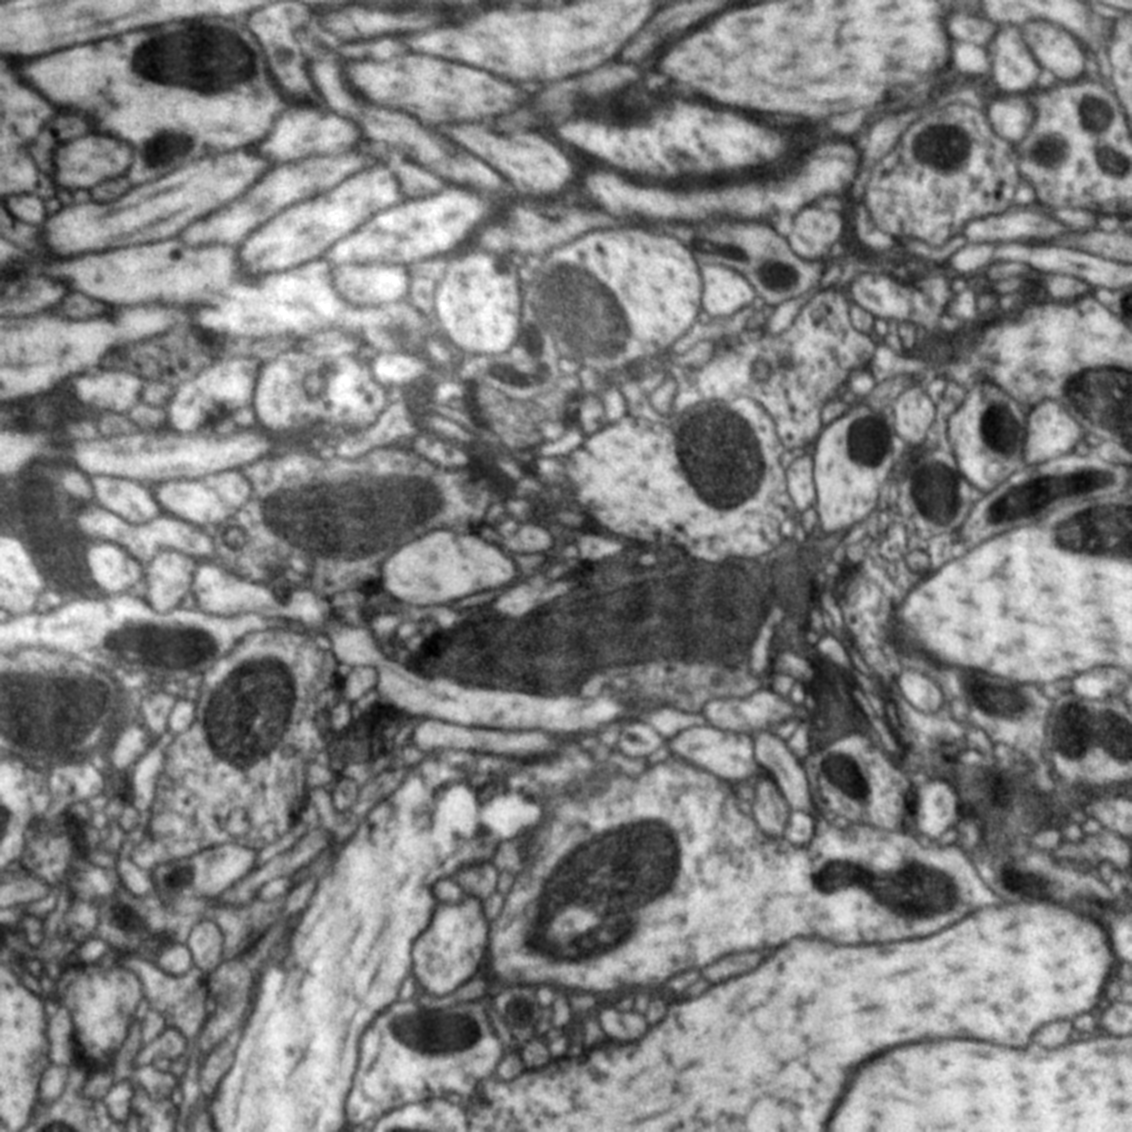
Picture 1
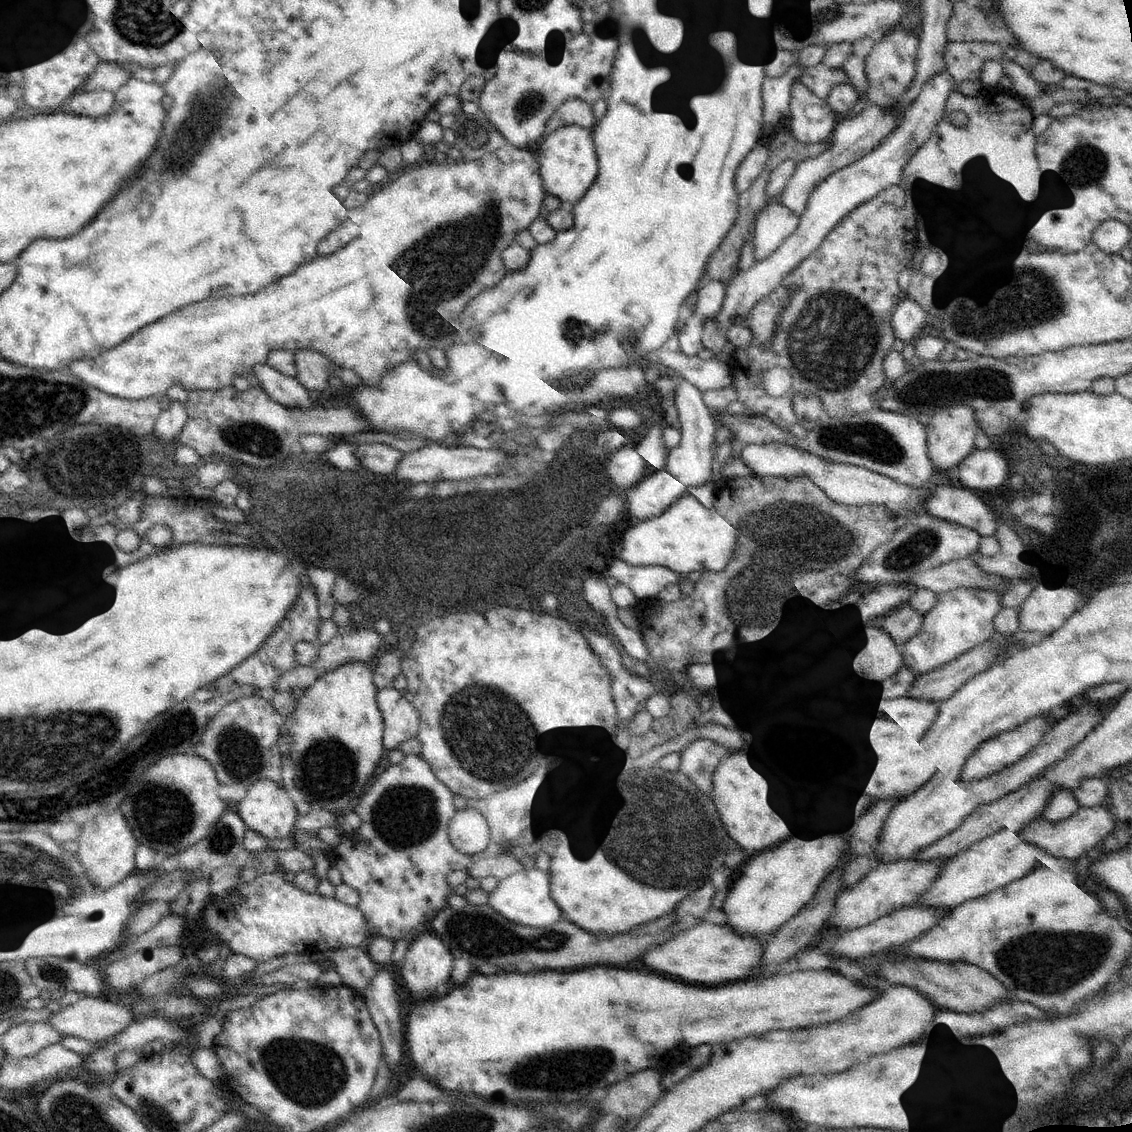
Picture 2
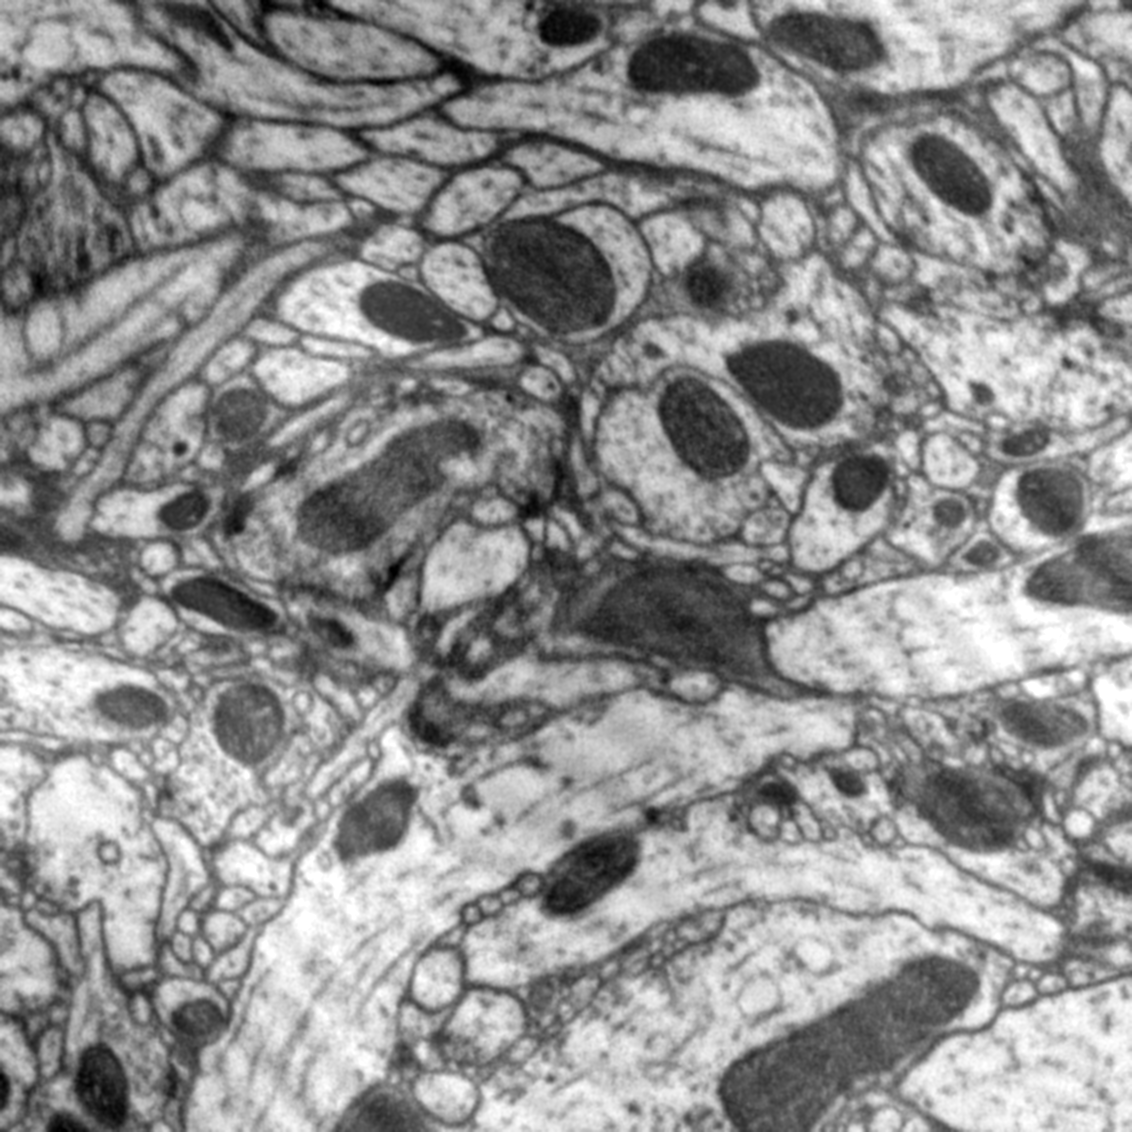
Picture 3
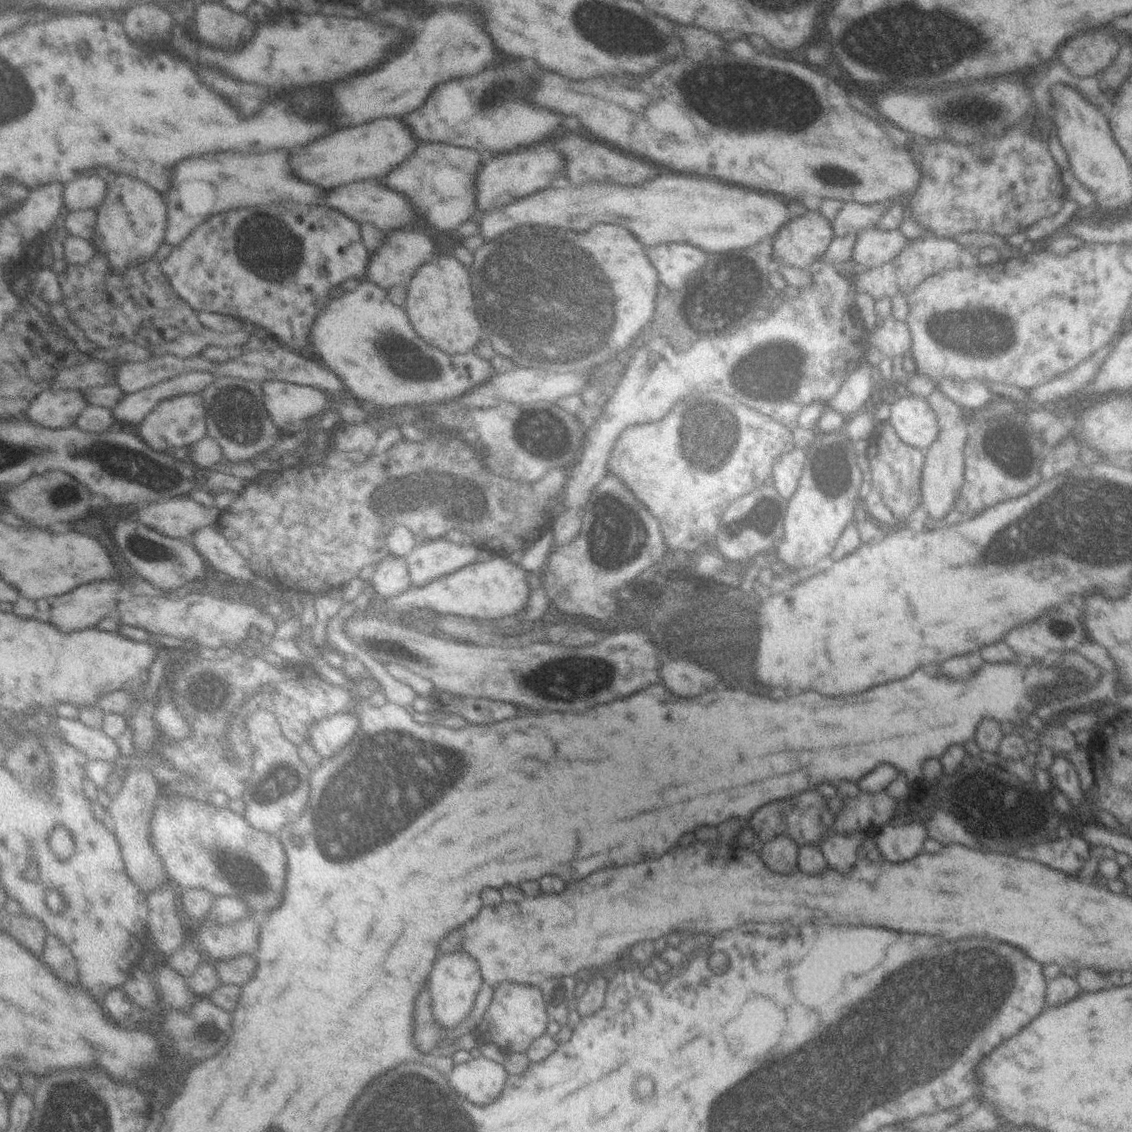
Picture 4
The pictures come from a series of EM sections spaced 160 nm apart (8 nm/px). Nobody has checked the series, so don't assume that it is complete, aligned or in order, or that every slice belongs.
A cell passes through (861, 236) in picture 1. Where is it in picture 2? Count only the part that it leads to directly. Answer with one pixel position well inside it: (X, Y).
(355, 970)

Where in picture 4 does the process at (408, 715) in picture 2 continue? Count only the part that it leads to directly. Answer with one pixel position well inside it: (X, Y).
(787, 469)

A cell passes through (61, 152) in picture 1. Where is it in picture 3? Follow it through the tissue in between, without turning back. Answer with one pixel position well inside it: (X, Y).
(167, 122)

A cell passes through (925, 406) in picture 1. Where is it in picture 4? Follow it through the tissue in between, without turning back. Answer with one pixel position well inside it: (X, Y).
(911, 417)

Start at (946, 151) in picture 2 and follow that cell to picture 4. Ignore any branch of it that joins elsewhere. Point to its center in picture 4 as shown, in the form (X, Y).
(105, 918)

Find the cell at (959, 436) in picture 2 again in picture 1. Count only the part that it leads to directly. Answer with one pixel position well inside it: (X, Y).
(170, 577)

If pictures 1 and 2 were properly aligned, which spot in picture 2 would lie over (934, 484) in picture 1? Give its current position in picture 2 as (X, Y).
(230, 755)

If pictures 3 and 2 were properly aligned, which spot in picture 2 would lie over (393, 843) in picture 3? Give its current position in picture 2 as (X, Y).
(650, 276)

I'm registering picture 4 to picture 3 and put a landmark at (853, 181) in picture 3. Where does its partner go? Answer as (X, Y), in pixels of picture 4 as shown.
(883, 181)

